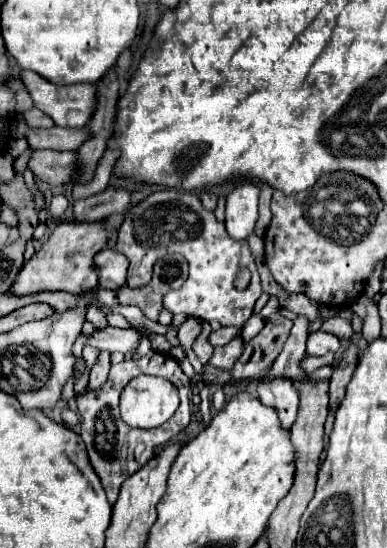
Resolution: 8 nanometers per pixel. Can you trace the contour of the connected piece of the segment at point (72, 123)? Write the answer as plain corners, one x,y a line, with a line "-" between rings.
22,71
20,81
24,83
26,91
30,93
30,99
36,109
44,111
58,127
68,129
80,129
88,123
88,119
94,113
94,85
90,83
76,83
76,85
54,85
40,77
34,71

